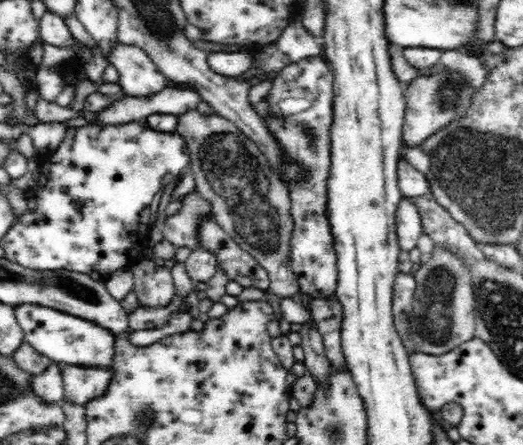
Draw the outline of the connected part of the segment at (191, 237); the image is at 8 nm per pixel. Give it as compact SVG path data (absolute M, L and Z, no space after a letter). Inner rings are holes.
M195 191L180 200L181 209L166 217L163 235L175 247L189 247L193 251L200 247L198 227L207 216L211 216L210 205Z

